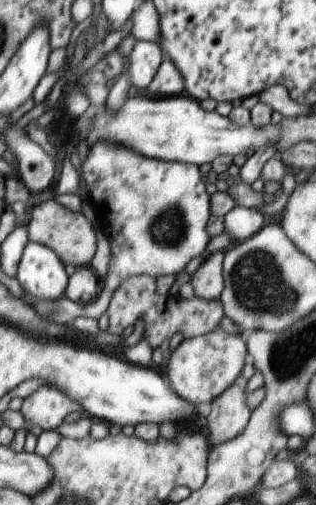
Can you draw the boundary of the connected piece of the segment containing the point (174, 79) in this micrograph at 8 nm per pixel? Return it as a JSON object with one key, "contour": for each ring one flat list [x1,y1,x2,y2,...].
{"contour":[[166,55,161,57,159,68,147,87,147,93,153,98,167,98,184,95,184,82,177,67]]}

